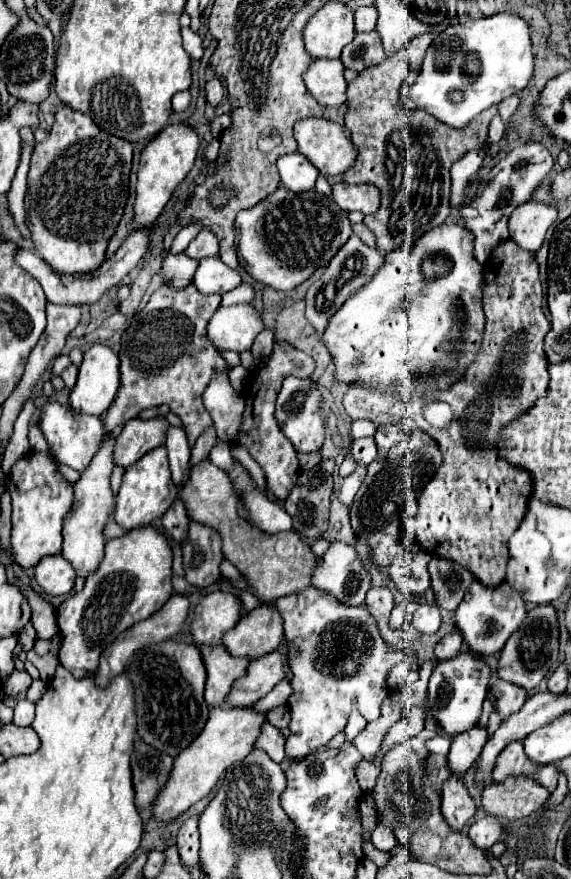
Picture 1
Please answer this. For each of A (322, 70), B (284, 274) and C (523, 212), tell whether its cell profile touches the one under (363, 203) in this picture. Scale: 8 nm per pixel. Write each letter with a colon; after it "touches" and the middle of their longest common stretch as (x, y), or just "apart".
A: apart
B: touches (338, 205)
C: apart

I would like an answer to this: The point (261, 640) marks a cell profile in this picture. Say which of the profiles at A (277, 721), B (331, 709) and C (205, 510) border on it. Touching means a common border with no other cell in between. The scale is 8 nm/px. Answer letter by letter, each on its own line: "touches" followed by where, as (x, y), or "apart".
A: apart
B: touches (282, 618)
C: touches (267, 602)

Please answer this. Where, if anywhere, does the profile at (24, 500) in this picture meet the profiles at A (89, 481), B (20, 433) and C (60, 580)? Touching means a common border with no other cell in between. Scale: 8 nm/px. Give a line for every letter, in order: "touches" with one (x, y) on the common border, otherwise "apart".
A: touches (66, 517)
B: touches (16, 461)
C: touches (45, 556)

